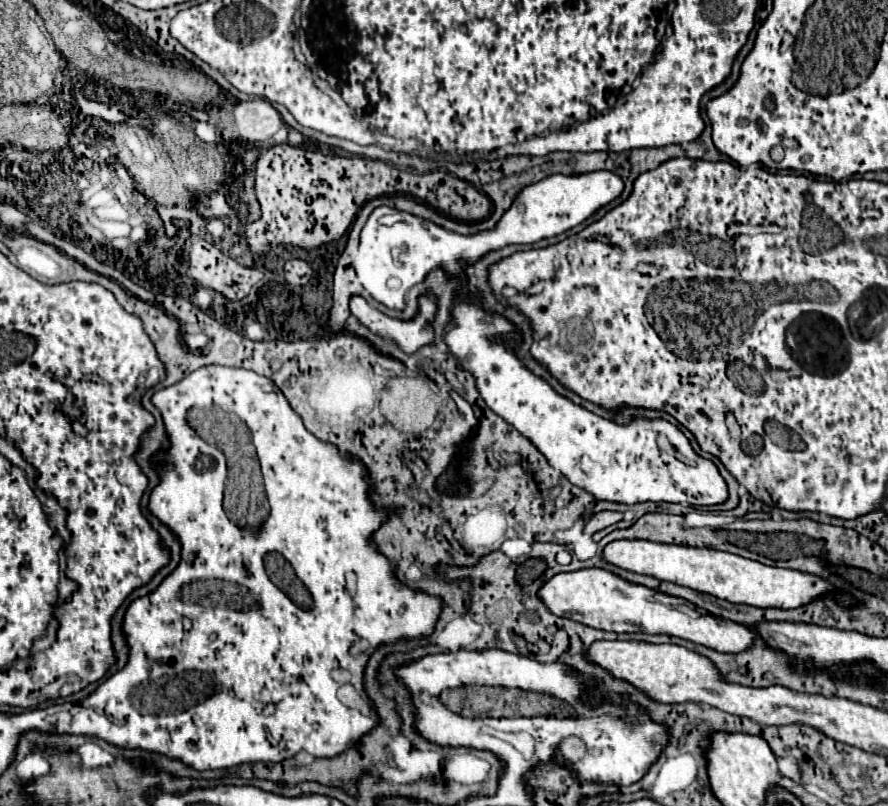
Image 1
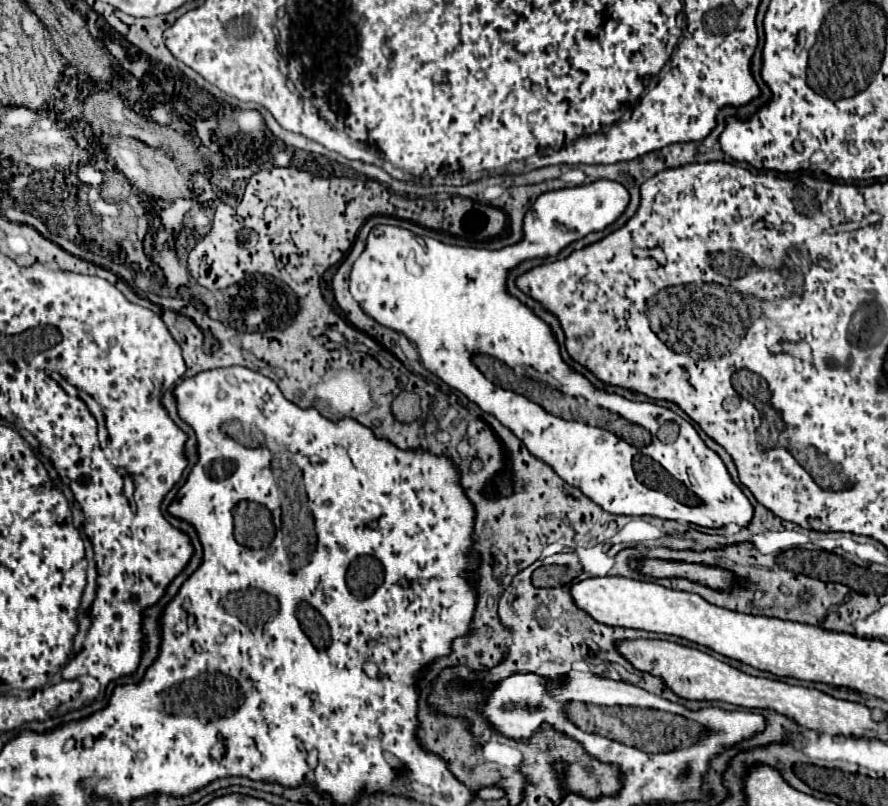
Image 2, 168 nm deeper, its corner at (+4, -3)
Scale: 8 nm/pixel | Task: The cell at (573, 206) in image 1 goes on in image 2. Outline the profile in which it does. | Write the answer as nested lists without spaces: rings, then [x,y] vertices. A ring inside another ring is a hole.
[[[595,180],[591,184],[575,186],[575,188],[559,188],[551,192],[543,192],[535,204],[527,210],[523,218],[523,238],[517,244],[505,246],[501,250],[487,250],[487,248],[463,248],[463,246],[451,246],[443,244],[435,238],[419,238],[411,234],[409,230],[401,226],[389,226],[381,224],[375,226],[369,232],[367,246],[361,252],[361,256],[355,260],[349,284],[353,298],[361,304],[361,308],[379,324],[393,328],[399,334],[405,334],[409,340],[413,340],[419,346],[421,362],[423,366],[439,376],[445,384],[451,388],[463,392],[471,402],[475,402],[483,412],[495,416],[503,426],[507,426],[523,444],[525,448],[539,458],[541,462],[549,464],[559,478],[563,478],[569,486],[579,488],[587,498],[591,498],[595,504],[599,504],[605,512],[611,514],[627,514],[627,516],[659,516],[667,520],[679,520],[689,522],[697,526],[709,526],[719,528],[731,522],[737,522],[739,526],[747,526],[753,516],[753,506],[749,504],[747,496],[741,492],[741,488],[731,480],[725,464],[721,458],[709,450],[703,440],[699,438],[697,430],[683,418],[679,418],[675,412],[647,402],[631,402],[617,394],[607,394],[605,390],[595,390],[589,380],[585,380],[581,374],[571,372],[571,368],[561,360],[559,356],[559,344],[555,342],[549,326],[541,322],[527,306],[523,306],[517,298],[509,296],[505,290],[505,278],[509,268],[517,266],[519,262],[527,258],[537,256],[549,256],[557,254],[563,246],[569,242],[595,232],[603,230],[607,224],[615,222],[617,216],[627,208],[629,204],[629,192],[613,180]],[[473,354],[489,354],[493,358],[503,360],[513,370],[525,370],[531,378],[563,392],[571,394],[579,400],[579,404],[589,404],[589,398],[593,404],[619,414],[621,418],[643,426],[651,432],[651,444],[643,448],[629,446],[625,440],[619,440],[619,436],[607,436],[604,429],[591,426],[587,422],[575,422],[575,420],[563,420],[553,414],[549,414],[543,406],[531,402],[529,398],[515,394],[511,390],[503,390],[495,386],[491,380],[485,378],[485,374],[473,364]],[[647,460],[655,460],[661,468],[667,468],[667,474],[677,480],[677,484],[663,484],[663,474],[645,472],[649,466]]]

